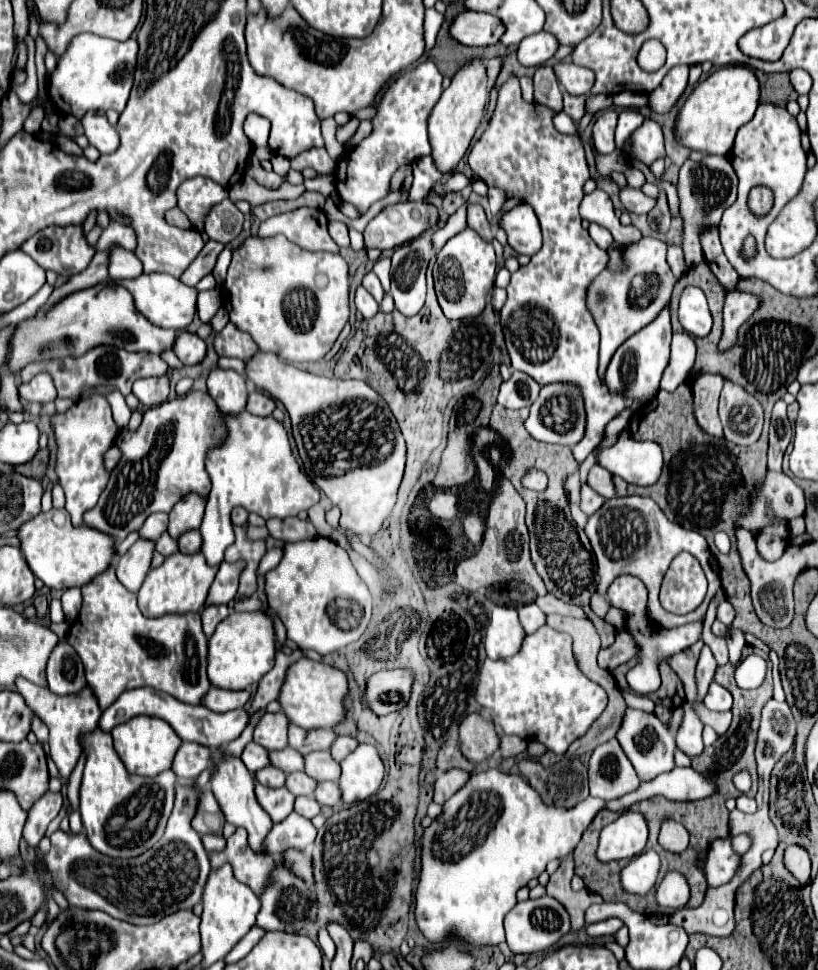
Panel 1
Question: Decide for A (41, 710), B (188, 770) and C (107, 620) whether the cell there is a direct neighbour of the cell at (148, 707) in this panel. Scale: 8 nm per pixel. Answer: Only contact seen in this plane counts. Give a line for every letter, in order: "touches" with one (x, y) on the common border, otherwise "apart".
A: touches (99, 718)
B: touches (198, 743)
C: touches (155, 690)

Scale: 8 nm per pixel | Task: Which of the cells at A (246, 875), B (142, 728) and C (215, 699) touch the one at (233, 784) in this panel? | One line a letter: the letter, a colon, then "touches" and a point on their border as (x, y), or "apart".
A: touches (248, 840)
B: apart
C: apart

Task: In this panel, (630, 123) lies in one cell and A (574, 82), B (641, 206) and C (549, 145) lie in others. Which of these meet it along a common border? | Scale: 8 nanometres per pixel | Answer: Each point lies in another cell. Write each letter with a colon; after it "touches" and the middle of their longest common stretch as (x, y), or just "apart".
A: apart
B: apart
C: apart

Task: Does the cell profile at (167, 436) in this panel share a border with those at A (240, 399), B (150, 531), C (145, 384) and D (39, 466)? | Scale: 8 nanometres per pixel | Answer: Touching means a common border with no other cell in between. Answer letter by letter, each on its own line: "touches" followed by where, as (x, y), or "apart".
A: touches (214, 402)
B: touches (149, 515)
C: touches (159, 403)
D: apart

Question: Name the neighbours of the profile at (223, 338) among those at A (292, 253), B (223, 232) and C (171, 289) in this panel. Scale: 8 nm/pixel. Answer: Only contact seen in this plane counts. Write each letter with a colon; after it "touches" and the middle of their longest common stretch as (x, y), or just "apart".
A: touches (246, 333)
B: apart
C: apart

